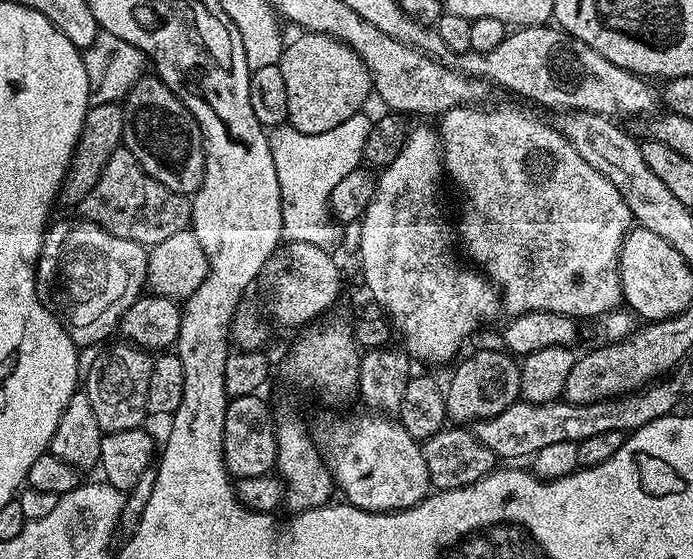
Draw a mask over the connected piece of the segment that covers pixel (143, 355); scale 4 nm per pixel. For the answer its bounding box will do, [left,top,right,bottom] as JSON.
[82,343,153,434]

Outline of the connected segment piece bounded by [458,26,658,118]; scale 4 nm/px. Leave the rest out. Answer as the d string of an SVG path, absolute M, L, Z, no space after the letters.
M556 26L517 27L505 35L503 42L495 50L489 52L462 52L458 56L458 67L467 76L475 76L477 80L489 85L497 84L516 96L525 96L538 104L550 108L560 108L569 112L593 112L603 116L621 118L620 116L640 116L643 112L655 113L658 108L658 92L651 88L647 79L635 72L627 72L622 66L614 66L598 50L586 46L578 38L571 36Z

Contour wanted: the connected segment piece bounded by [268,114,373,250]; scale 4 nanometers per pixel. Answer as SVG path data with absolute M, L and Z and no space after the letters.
M357 114L351 116L342 126L334 126L334 130L326 130L326 134L302 134L294 130L291 124L285 122L279 128L268 132L268 145L274 158L274 170L278 174L278 186L282 198L282 230L285 241L297 240L310 242L319 248L335 249L341 243L341 225L333 220L328 211L328 199L334 191L334 186L350 174L350 170L361 167L364 158L366 138L372 129L371 115Z

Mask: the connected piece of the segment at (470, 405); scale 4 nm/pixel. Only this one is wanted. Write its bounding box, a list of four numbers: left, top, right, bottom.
[443,351,521,426]

